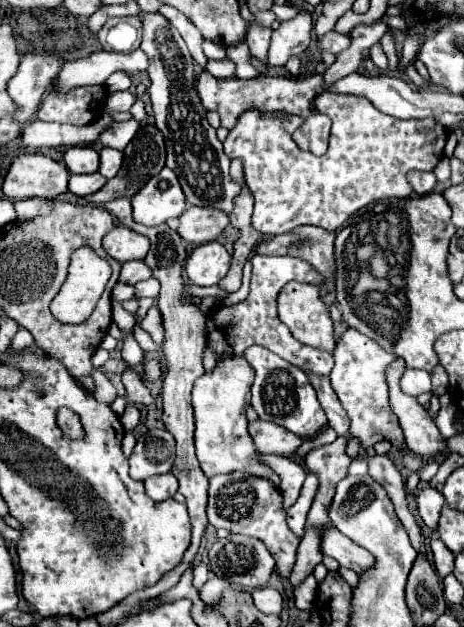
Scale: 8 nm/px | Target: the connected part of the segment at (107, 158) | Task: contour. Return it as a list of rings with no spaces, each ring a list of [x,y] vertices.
[[[104,147],[100,151],[100,173],[106,177],[106,179],[112,179],[118,169],[122,165],[122,151],[118,149],[110,149],[110,147]]]

